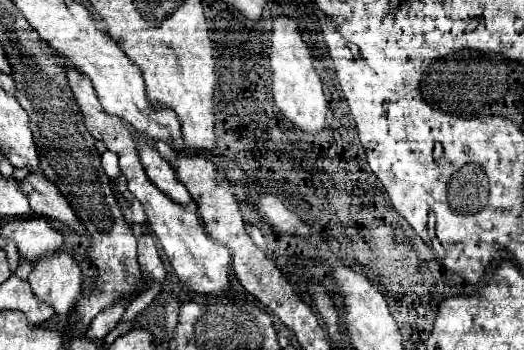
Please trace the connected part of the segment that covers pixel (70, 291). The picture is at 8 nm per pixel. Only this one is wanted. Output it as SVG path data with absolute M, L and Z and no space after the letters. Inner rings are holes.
M67 251L49 253L49 257L35 261L27 281L35 297L53 305L55 313L61 317L67 317L81 299L81 269Z

